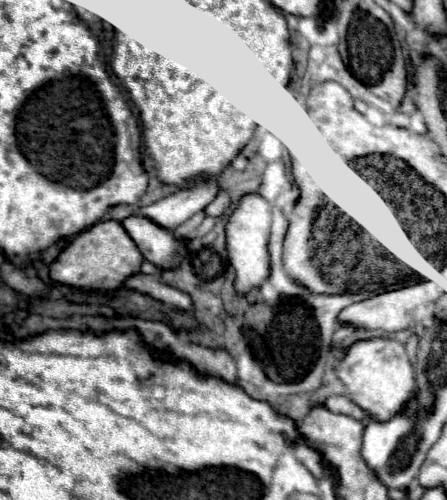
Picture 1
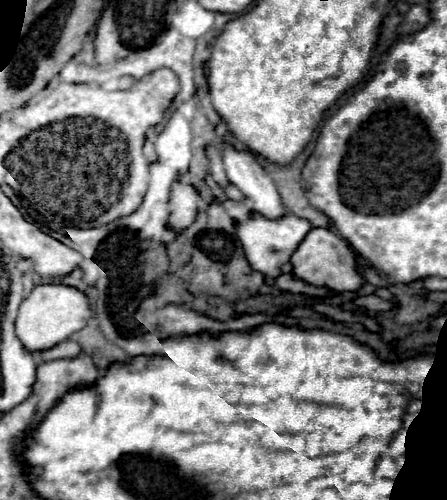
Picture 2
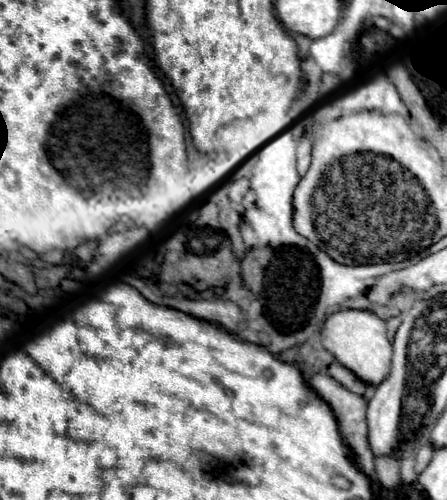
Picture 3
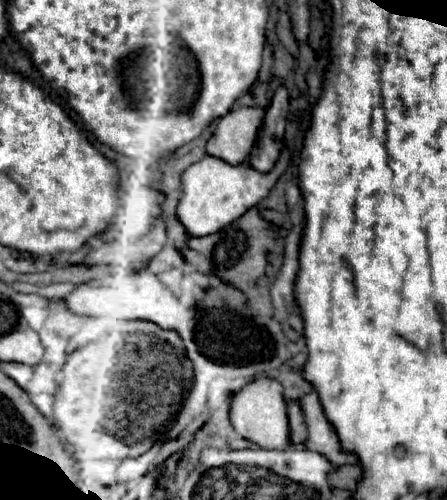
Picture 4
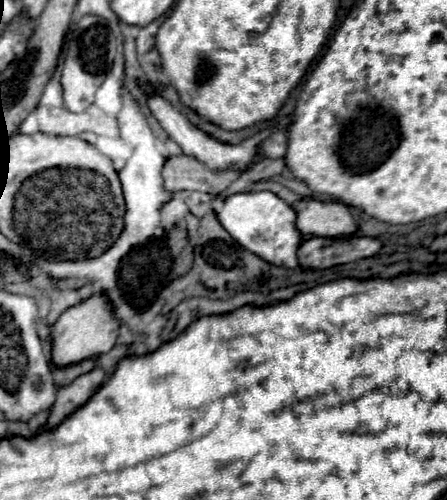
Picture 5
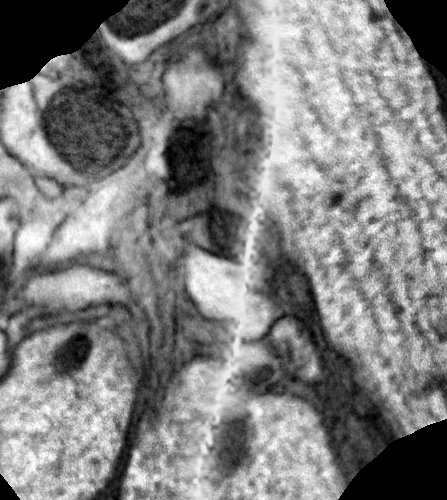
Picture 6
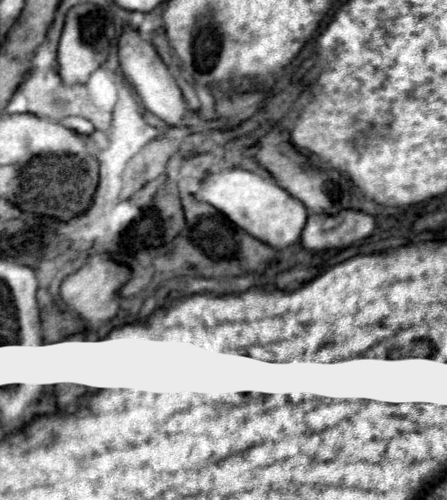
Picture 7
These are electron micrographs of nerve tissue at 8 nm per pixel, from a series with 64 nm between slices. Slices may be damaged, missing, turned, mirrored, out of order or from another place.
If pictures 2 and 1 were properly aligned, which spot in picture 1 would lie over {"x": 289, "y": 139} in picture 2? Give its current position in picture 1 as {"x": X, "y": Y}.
{"x": 168, "y": 147}

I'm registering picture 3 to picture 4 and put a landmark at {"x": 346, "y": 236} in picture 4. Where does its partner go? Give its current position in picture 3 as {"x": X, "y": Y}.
{"x": 151, "y": 340}

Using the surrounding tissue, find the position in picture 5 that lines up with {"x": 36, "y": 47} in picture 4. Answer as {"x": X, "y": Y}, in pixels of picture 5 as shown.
{"x": 364, "y": 4}

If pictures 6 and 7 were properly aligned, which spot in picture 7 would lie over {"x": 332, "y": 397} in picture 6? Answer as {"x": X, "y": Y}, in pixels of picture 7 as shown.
{"x": 399, "y": 225}

